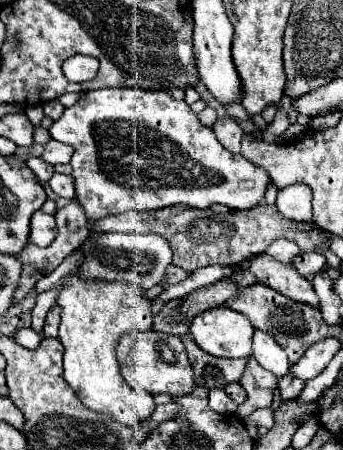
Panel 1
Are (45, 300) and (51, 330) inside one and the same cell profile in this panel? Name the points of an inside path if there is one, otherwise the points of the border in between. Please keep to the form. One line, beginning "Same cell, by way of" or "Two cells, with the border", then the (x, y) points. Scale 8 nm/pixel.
Two cells, with the border (42, 332), (42, 329), (44, 328), (45, 318), (48, 316), (49, 310), (51, 310), (51, 308), (55, 306), (55, 304), (57, 304)

